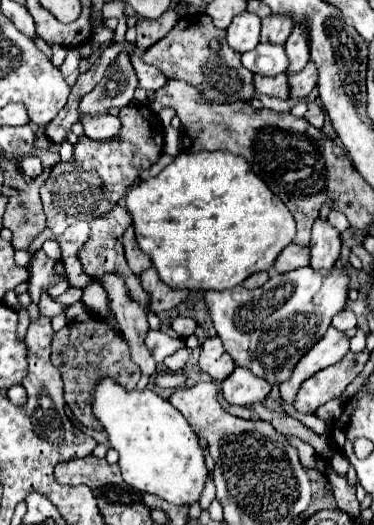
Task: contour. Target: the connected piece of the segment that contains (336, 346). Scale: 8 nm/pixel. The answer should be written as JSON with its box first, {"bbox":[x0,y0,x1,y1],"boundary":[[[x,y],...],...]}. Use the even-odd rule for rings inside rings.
{"bbox":[279,327,349,403],"boundary":[[[333,327],[327,329],[323,339],[319,343],[315,343],[315,347],[311,347],[311,351],[307,351],[307,355],[303,355],[303,359],[299,359],[291,377],[279,385],[281,399],[285,399],[285,403],[293,403],[295,393],[305,379],[309,379],[317,371],[325,369],[327,365],[337,363],[347,351],[349,351],[349,339],[345,337],[345,333],[335,331]]]}

